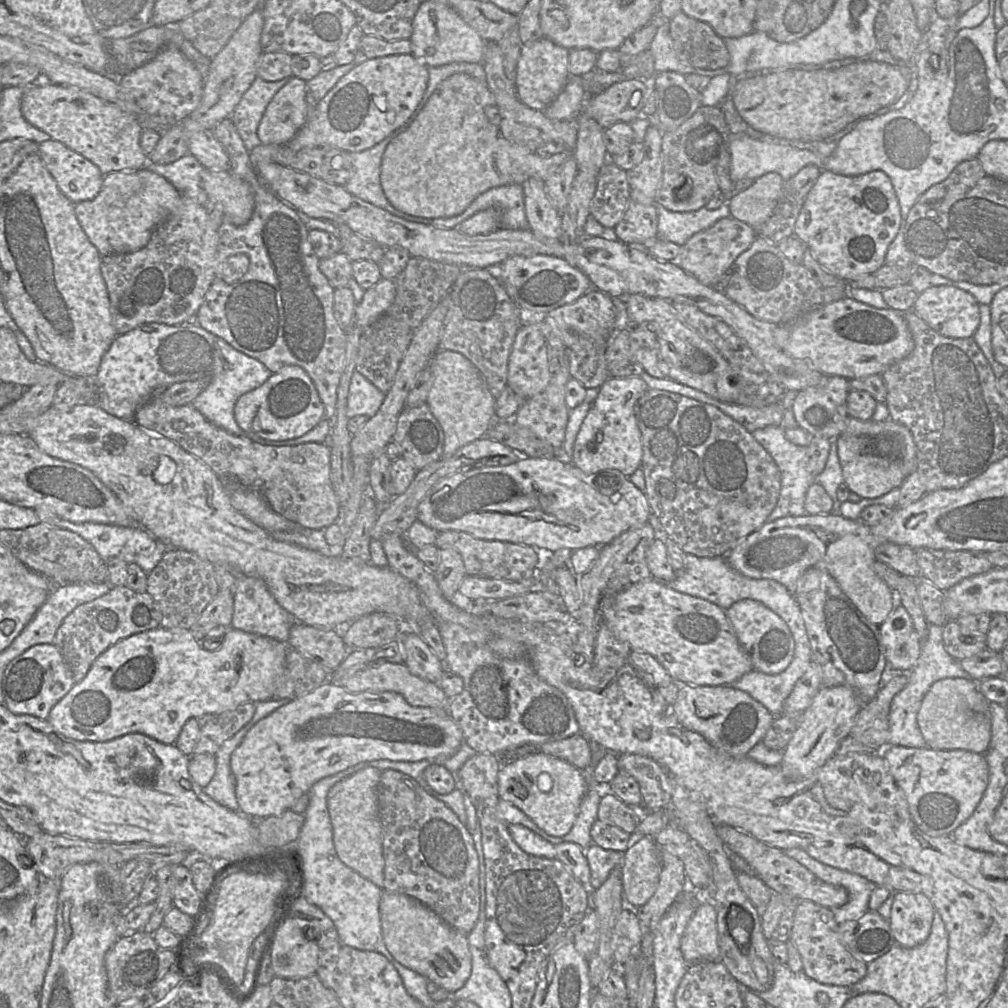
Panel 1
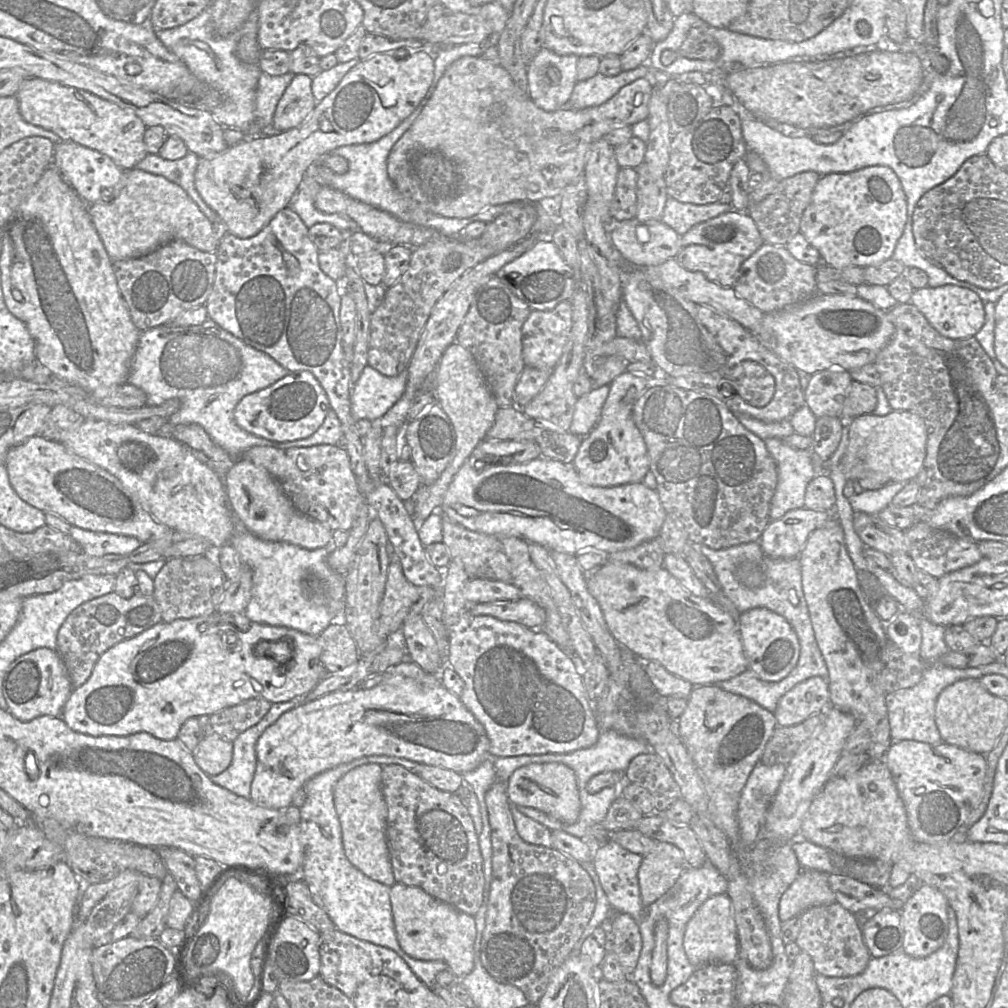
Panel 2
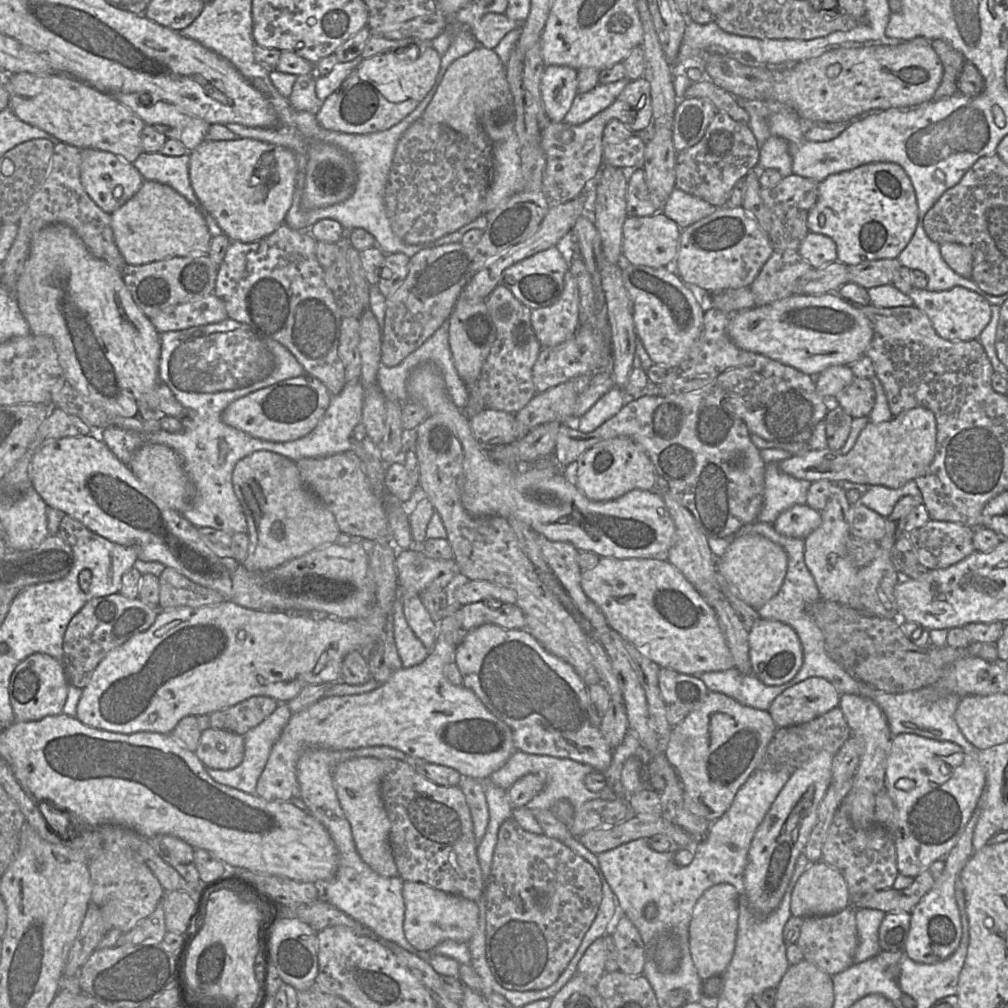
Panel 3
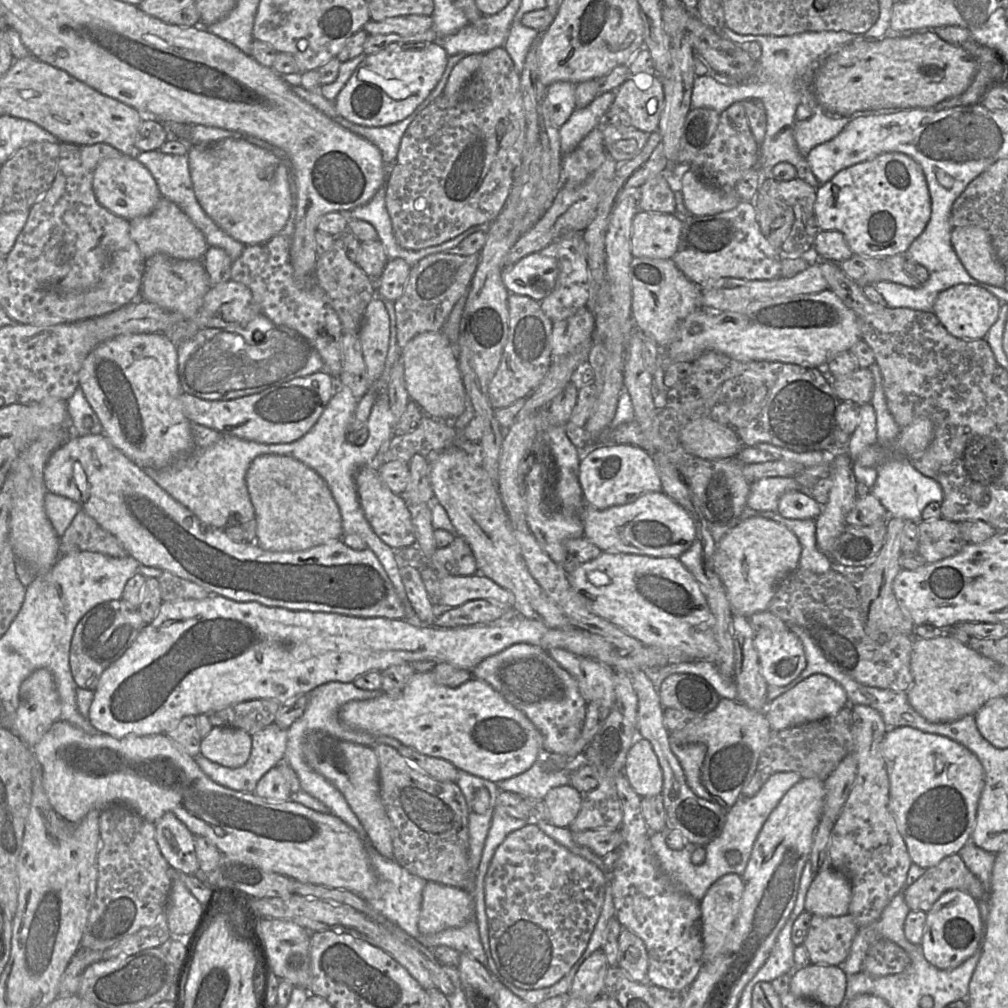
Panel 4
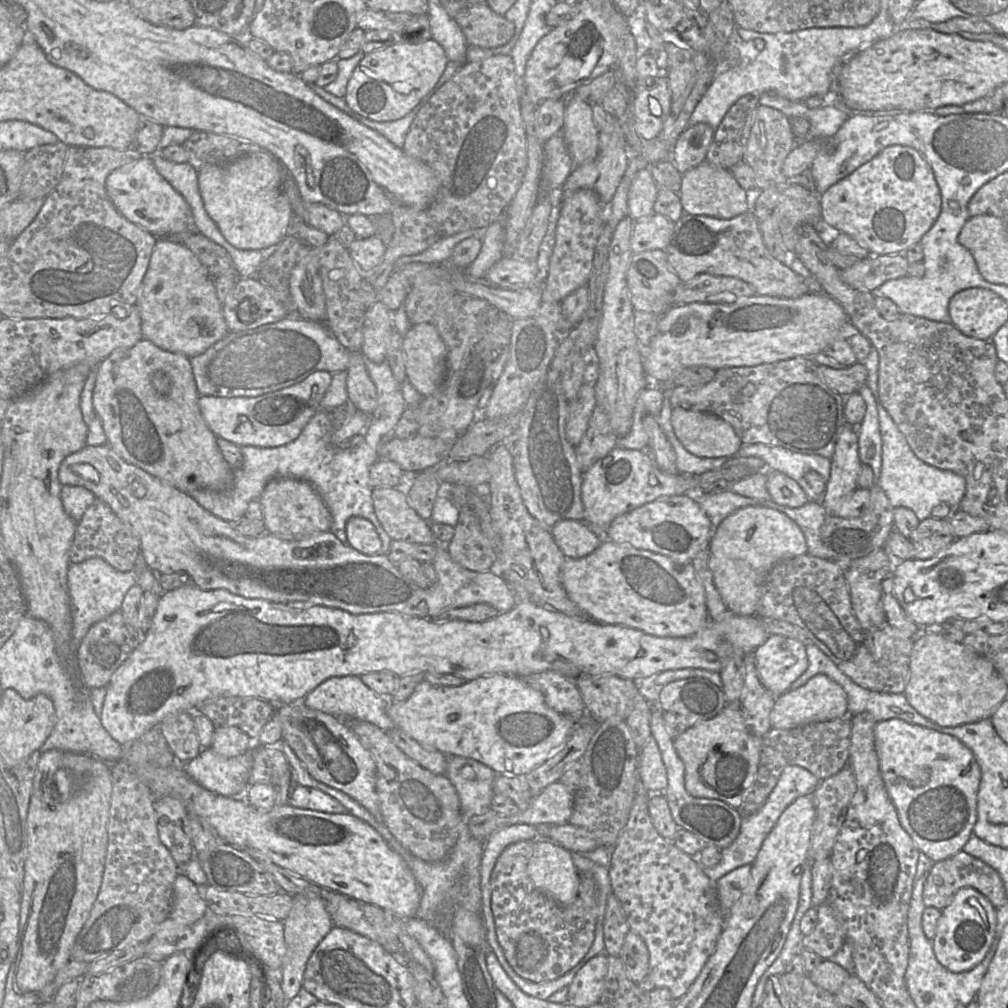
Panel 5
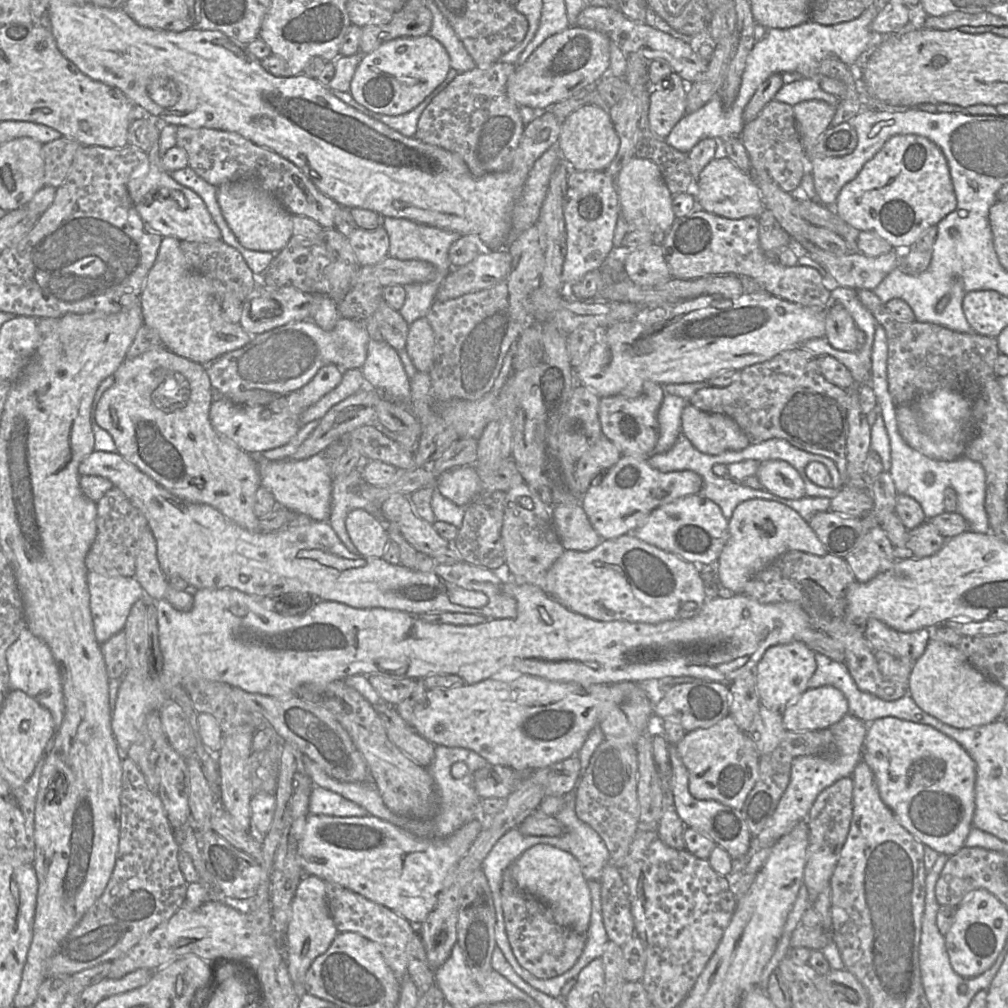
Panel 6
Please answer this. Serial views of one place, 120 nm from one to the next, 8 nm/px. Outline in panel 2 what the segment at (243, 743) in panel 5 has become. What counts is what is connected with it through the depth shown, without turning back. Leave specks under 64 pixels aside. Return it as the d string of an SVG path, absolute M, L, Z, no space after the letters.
M203 736L192 754L204 773L208 776L218 775L232 762L233 742L219 736Z

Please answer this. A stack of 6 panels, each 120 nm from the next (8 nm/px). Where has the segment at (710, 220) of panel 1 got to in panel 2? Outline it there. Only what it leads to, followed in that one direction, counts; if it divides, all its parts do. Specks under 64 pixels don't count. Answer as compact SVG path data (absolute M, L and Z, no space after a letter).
M668 196L662 221L675 230L680 236L683 236L695 225L730 211L735 211L735 208L730 203L722 204L716 202L697 205L683 203Z

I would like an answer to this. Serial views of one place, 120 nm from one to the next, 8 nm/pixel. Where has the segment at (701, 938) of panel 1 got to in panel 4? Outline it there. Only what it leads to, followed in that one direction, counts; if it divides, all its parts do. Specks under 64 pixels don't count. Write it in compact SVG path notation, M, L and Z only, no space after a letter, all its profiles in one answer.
M728 873L718 878L699 901L703 964L721 950L738 913L743 891L742 877Z

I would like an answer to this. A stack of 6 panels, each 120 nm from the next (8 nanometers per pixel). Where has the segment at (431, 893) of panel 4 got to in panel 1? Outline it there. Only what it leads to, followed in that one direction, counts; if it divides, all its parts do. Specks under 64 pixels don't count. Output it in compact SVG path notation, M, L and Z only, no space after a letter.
M383 891L379 914L383 941L398 963L448 992L455 992L464 985L471 973L467 935L450 927L428 907L405 894Z

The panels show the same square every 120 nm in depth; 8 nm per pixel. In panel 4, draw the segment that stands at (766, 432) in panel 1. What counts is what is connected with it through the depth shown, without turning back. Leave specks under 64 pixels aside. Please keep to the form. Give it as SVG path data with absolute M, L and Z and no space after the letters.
M766 477L751 482L747 506L756 511L776 511L781 496L789 491L801 491L801 484L793 477Z

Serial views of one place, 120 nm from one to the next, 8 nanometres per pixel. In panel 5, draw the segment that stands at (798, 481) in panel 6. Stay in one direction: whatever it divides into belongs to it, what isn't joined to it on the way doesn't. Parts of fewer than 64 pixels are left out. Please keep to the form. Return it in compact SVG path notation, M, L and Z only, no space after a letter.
M769 471L766 487L772 500L779 505L798 508L810 501L803 488L781 472Z

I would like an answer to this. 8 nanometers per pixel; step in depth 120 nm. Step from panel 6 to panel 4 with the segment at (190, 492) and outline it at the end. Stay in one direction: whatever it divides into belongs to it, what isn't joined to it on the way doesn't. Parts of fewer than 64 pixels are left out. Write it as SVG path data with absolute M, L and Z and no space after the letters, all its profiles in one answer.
M155 332L121 335L101 343L95 347L85 358L79 372L79 387L82 389L86 400L97 415L102 425L102 434L104 434L109 439L114 447L120 450L141 468L165 468L170 464L178 461L180 458L190 454L196 448L192 438L192 422L186 417L180 401L180 397L183 391L178 375L177 345L172 343L164 333Z

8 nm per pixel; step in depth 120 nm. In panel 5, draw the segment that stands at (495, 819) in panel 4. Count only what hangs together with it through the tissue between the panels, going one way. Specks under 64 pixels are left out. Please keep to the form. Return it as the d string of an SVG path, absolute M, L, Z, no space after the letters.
M514 824L497 830L485 841L481 858L480 891L483 900L483 912L486 930L495 927L494 917L491 910L491 885L490 878L495 863L502 851L509 845L523 840L537 840L544 838L535 826L527 824Z

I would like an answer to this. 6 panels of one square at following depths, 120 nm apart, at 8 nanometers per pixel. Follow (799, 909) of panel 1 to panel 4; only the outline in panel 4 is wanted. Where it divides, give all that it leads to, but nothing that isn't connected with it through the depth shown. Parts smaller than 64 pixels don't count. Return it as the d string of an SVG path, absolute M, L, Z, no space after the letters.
M849 914L843 916L812 915L803 945L811 964L838 966L847 957L858 926Z

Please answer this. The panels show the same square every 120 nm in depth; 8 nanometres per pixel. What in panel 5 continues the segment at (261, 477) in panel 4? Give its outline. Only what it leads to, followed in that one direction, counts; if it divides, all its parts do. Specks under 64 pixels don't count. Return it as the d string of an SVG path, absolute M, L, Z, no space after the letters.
M275 478L269 481L259 497L267 534L286 540L299 540L315 533L330 530L332 516L324 501L305 481Z

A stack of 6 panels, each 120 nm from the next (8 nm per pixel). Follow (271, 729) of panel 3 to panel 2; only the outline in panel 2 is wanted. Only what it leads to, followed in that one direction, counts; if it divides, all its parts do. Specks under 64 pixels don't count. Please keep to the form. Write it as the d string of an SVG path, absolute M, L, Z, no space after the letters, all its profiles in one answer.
M302 699L272 703L267 714L254 726L242 732L233 741L233 757L230 766L222 773L209 776L211 781L243 798L250 798L251 783L255 774L257 757L256 743L263 732L286 711Z

